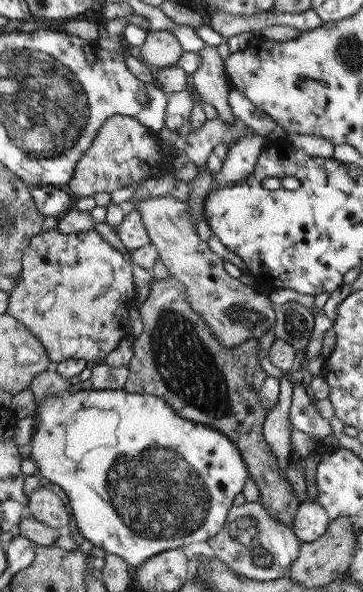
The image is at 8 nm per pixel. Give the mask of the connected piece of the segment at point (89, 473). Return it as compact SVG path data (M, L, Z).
M96 384L88 390L69 390L46 396L37 404L34 416L37 423L34 425L29 454L38 468L37 474L43 478L43 481L56 483L67 494L78 532L95 546L103 548L106 553L123 557L123 560L127 561L130 573L133 574L139 565L160 552L180 548L182 545L187 546L191 542L205 542L218 534L226 524L235 496L245 488L247 476L250 473L247 472L248 464L245 464L241 450L226 433L211 426L187 420L186 417L176 413L172 406L163 400L163 397L152 394L130 393L124 388L121 390L99 389Z

